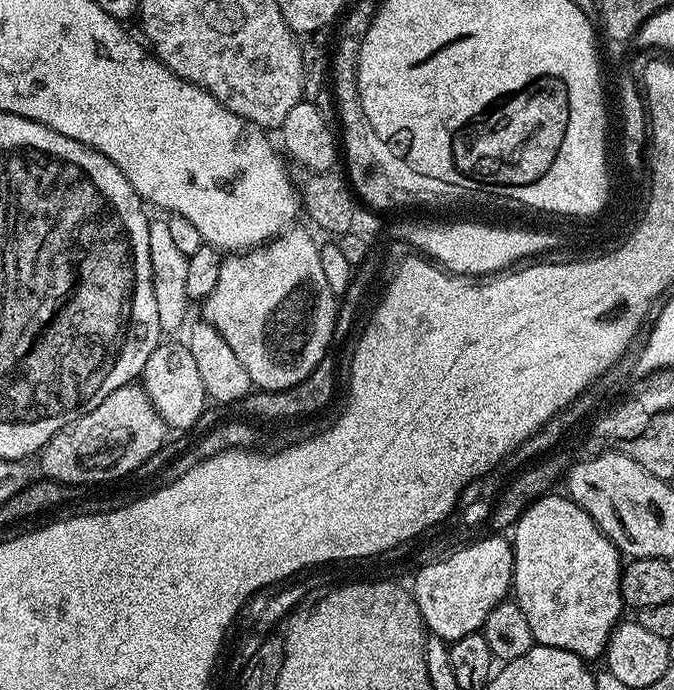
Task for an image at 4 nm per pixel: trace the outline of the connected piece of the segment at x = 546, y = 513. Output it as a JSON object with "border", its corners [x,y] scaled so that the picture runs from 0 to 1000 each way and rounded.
{"border":[[[815,716],[791,725],[763,761],[761,777],[757,777],[763,809],[763,868],[772,877],[774,890],[780,890],[780,901],[786,901],[797,933],[846,942],[869,959],[889,958],[898,949],[908,916],[923,899],[920,886],[929,881],[926,868],[920,865],[923,806],[902,775],[878,755],[875,745],[869,745],[869,739],[859,736],[841,717],[825,717]]]}

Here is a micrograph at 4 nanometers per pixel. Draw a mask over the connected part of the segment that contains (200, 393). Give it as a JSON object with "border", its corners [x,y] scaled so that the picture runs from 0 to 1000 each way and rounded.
{"border":[[[239,496],[217,519],[217,530],[211,541],[211,561],[231,590],[231,599],[243,607],[251,622],[285,620],[297,609],[303,597],[306,575],[300,548],[294,543],[294,529],[288,525],[288,513],[282,513],[277,497],[248,499]]]}

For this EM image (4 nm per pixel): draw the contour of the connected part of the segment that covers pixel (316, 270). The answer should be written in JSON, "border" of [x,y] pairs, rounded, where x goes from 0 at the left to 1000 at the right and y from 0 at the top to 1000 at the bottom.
{"border":[[[435,328],[384,359],[361,368],[344,368],[328,381],[323,410],[300,436],[301,462],[335,490],[341,507],[353,513],[353,525],[365,530],[375,558],[395,568],[415,568],[448,554],[488,514],[493,486],[501,481],[499,457],[501,432],[484,409],[478,391],[475,354],[445,328]]]}

